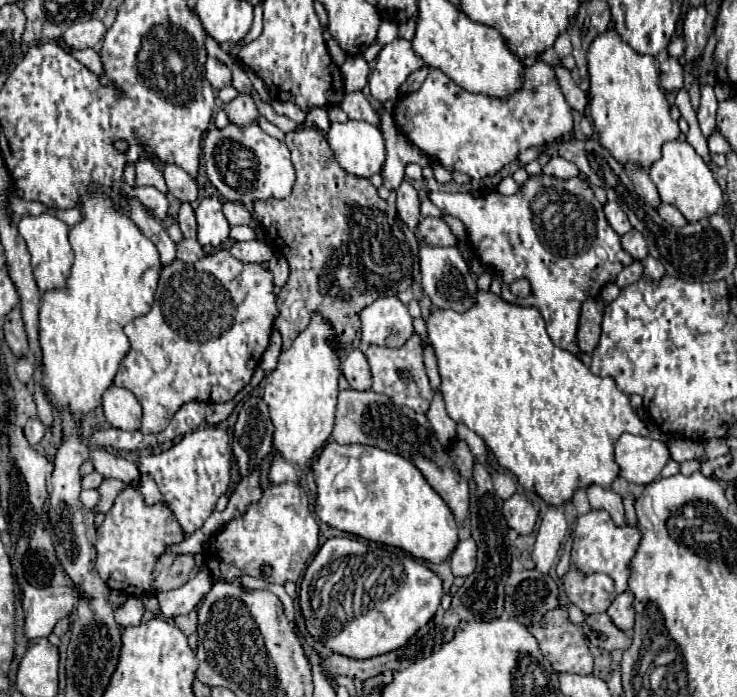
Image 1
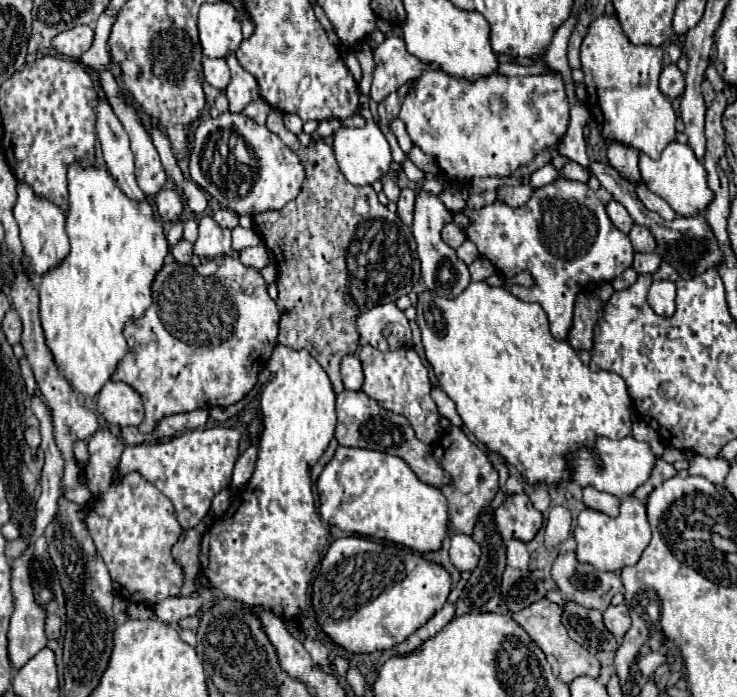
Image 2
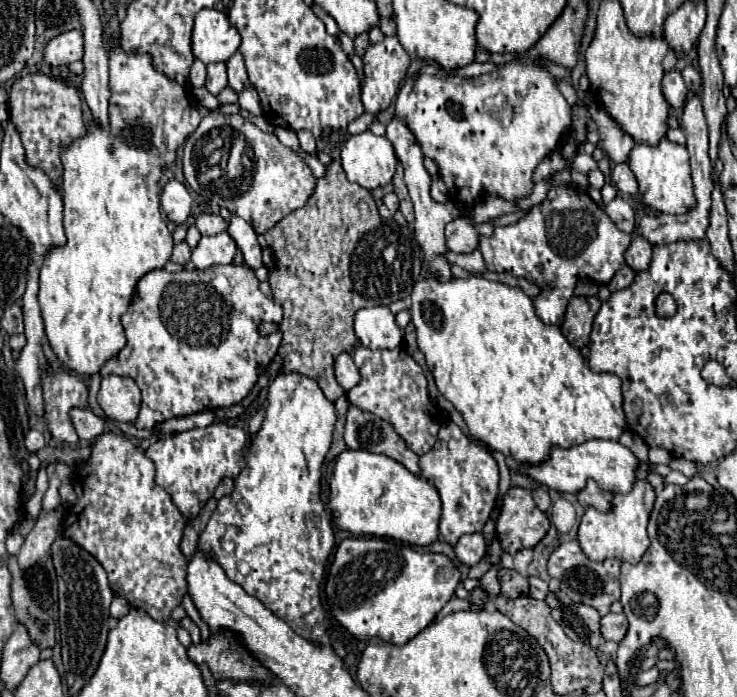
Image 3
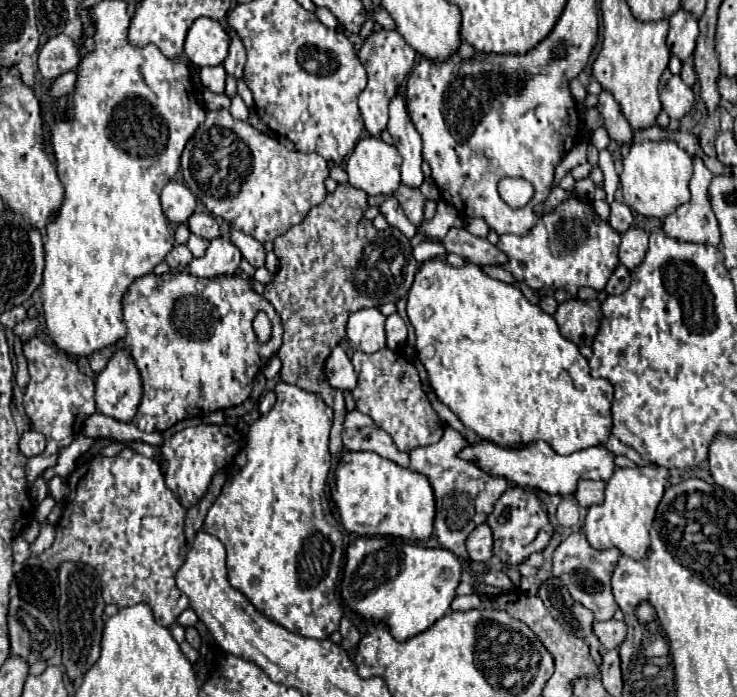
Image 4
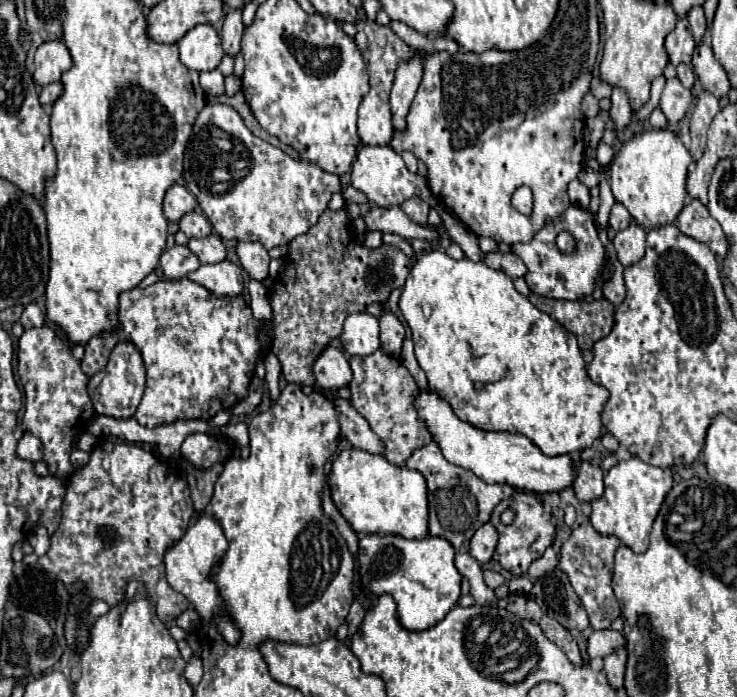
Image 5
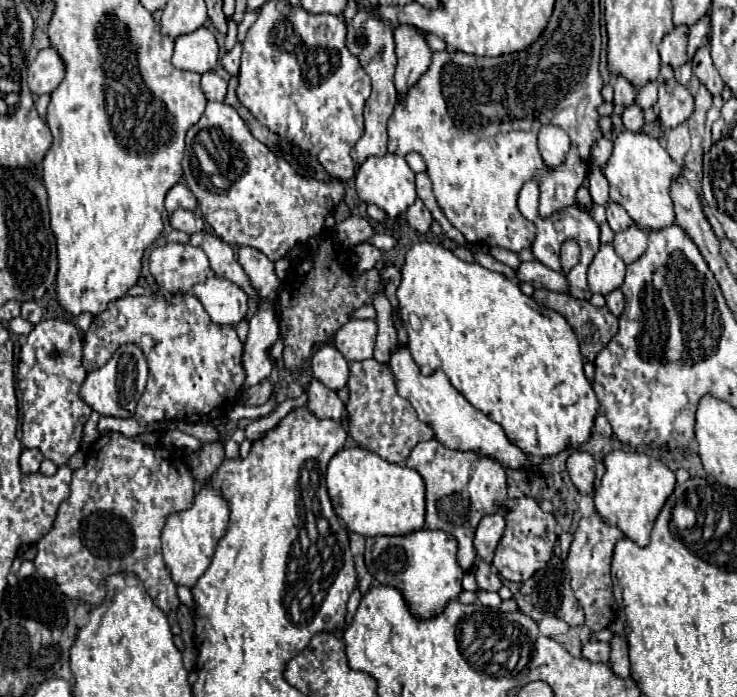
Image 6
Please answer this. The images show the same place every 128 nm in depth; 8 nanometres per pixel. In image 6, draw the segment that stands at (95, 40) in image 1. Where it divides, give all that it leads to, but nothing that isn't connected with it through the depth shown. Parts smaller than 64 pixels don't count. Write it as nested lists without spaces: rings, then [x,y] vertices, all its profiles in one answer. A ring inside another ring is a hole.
[[[50,46],[38,52],[36,60],[28,68],[28,86],[30,90],[40,94],[50,94],[64,78],[64,62],[60,54]]]

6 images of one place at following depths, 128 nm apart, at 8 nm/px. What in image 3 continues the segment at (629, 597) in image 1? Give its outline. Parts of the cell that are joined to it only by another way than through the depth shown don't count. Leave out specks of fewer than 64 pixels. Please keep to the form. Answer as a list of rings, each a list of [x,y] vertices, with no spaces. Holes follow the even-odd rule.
[[[608,612],[606,616],[602,616],[602,636],[606,640],[612,640],[612,642],[620,642],[624,636],[626,636],[626,630],[628,630],[628,620],[624,614],[614,614],[614,612]]]

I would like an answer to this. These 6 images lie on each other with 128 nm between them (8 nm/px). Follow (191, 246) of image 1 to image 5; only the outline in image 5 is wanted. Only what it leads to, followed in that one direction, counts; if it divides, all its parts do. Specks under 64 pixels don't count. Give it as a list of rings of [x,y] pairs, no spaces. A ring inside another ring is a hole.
[[[176,244],[172,248],[166,248],[164,254],[160,256],[160,268],[162,268],[164,276],[170,280],[180,280],[188,272],[196,270],[198,266],[200,266],[200,262],[186,246]]]

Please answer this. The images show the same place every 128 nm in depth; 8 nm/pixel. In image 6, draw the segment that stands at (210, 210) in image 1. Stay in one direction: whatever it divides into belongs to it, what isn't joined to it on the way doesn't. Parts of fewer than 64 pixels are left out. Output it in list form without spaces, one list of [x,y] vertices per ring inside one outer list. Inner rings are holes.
[[[210,276],[202,284],[192,288],[192,294],[200,298],[212,322],[238,324],[248,314],[246,292],[224,276]]]

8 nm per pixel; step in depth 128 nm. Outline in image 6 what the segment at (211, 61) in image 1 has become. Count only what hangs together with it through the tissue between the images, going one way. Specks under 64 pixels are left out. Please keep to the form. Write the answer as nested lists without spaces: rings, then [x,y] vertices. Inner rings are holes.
[[[204,72],[202,74],[202,92],[208,100],[222,102],[226,96],[226,82],[216,72]]]

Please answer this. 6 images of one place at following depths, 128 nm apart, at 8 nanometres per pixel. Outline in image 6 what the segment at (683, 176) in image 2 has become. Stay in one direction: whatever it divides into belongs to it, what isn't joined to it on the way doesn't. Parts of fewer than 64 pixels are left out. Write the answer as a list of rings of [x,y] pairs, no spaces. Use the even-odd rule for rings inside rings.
[[[628,130],[614,140],[614,152],[604,168],[604,174],[610,182],[610,200],[624,206],[630,218],[644,230],[660,230],[674,224],[676,216],[670,198],[670,186],[672,180],[682,172],[682,162],[670,158],[658,138]]]

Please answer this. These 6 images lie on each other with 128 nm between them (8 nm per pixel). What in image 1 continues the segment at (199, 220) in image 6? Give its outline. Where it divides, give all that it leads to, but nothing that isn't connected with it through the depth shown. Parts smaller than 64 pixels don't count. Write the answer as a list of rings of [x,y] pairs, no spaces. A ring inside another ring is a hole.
[[[226,202],[224,204],[224,216],[230,222],[230,226],[250,224],[250,220],[252,220],[250,210],[244,204],[240,204],[240,202]]]

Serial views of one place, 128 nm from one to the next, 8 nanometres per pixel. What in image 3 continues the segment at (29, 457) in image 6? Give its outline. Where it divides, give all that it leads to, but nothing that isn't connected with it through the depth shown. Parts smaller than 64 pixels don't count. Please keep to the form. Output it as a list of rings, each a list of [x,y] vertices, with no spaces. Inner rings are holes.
[[[30,430],[30,432],[26,434],[24,444],[26,444],[26,448],[28,448],[30,452],[38,452],[40,448],[44,448],[44,446],[46,446],[44,436],[42,436],[42,432],[38,432],[38,430]]]

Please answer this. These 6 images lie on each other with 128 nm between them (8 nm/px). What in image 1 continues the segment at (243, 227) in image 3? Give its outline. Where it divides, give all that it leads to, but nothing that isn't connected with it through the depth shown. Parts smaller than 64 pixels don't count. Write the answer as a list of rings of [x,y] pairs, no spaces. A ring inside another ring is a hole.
[[[260,240],[234,242],[230,246],[230,254],[240,262],[266,262],[272,258],[272,250]]]

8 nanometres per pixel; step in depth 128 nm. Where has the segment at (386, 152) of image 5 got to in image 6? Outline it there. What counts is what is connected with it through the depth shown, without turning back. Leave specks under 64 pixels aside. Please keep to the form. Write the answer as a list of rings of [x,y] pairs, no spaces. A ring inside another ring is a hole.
[[[384,154],[384,156],[370,156],[366,158],[358,172],[356,172],[356,192],[366,204],[376,204],[382,208],[390,218],[396,218],[406,212],[410,204],[416,200],[416,186],[414,186],[414,172],[406,164],[402,156]]]

